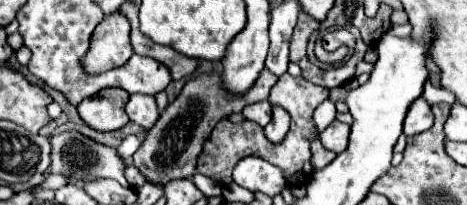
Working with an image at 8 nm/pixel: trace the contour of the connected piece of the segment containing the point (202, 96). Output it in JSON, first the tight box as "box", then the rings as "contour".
{"box":[132,68,278,186],"contour":[[[264,68],[260,72],[256,84],[248,92],[238,94],[238,96],[232,96],[232,92],[228,92],[224,88],[220,72],[200,74],[192,80],[188,80],[186,86],[182,88],[180,96],[162,110],[162,114],[156,120],[156,124],[152,126],[152,130],[146,132],[146,140],[132,156],[134,166],[140,170],[140,174],[148,182],[158,184],[158,186],[164,186],[176,178],[190,178],[196,172],[198,156],[200,156],[210,132],[214,130],[214,126],[220,120],[228,118],[230,114],[242,112],[242,108],[248,104],[268,100],[270,88],[276,84],[276,80],[278,78],[268,68]]]}

